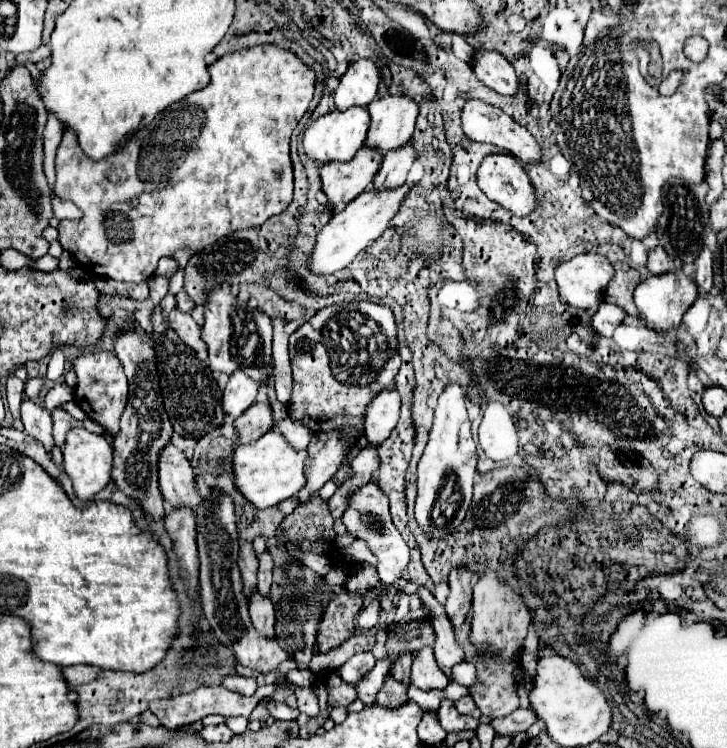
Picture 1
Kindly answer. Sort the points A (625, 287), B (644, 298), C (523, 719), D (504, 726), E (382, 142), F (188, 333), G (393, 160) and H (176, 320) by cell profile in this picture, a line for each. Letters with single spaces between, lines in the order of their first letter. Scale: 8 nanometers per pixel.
A
B
C D
E
F H
G

